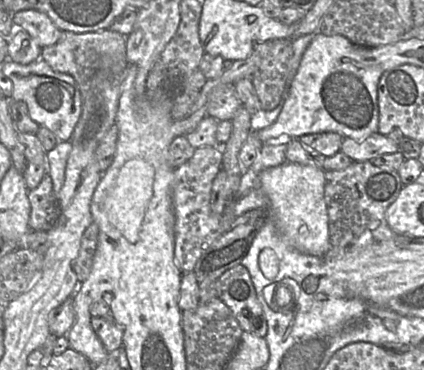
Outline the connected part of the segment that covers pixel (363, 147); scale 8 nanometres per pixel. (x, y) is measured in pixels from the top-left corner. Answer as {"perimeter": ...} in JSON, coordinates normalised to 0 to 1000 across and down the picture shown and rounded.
{"perimeter":[[[882,359],[854,378],[811,370],[802,408],[840,438],[875,435],[896,419],[939,411],[941,389],[913,365]]]}

